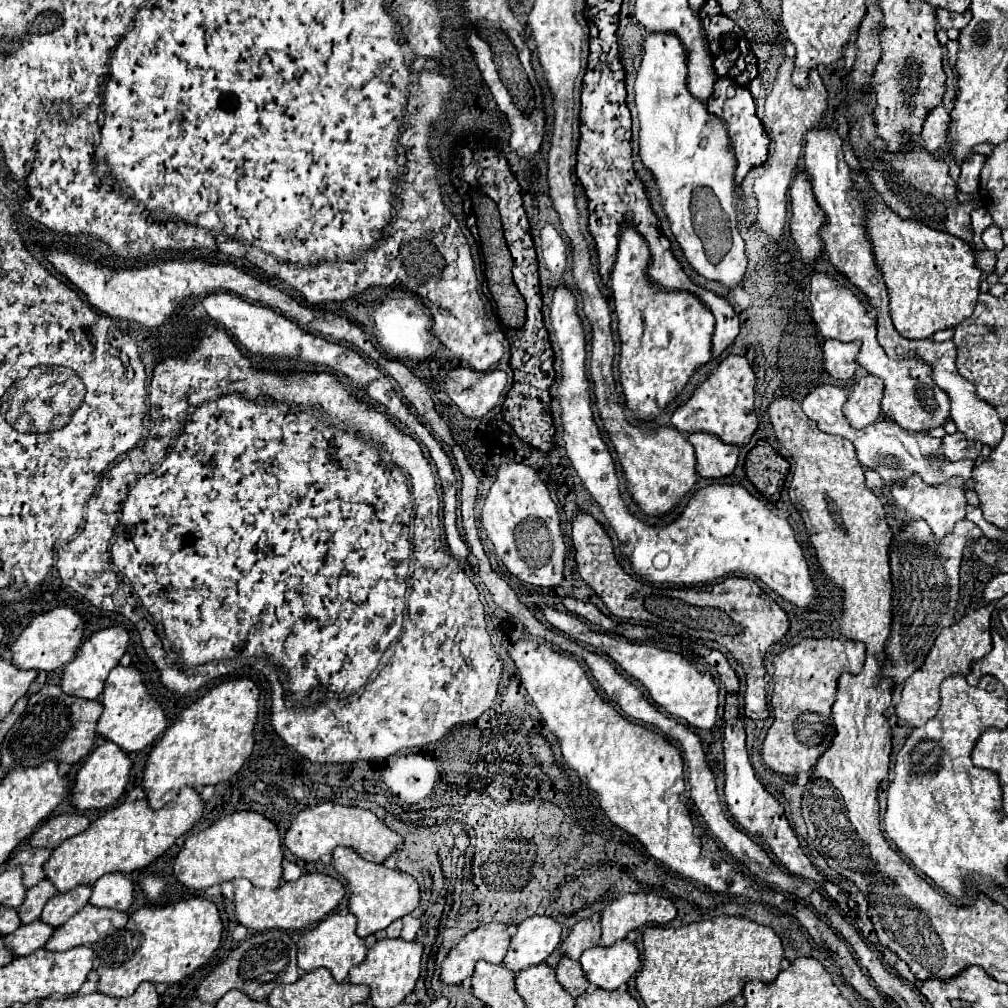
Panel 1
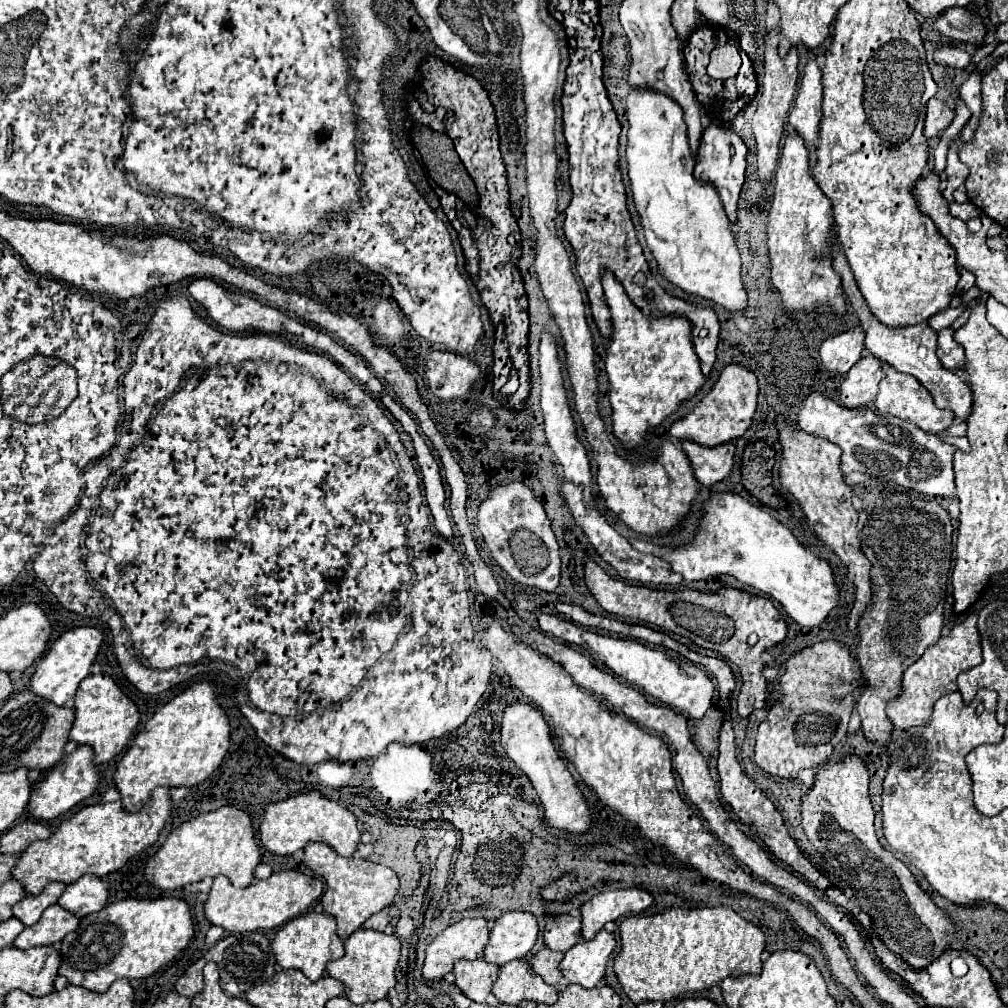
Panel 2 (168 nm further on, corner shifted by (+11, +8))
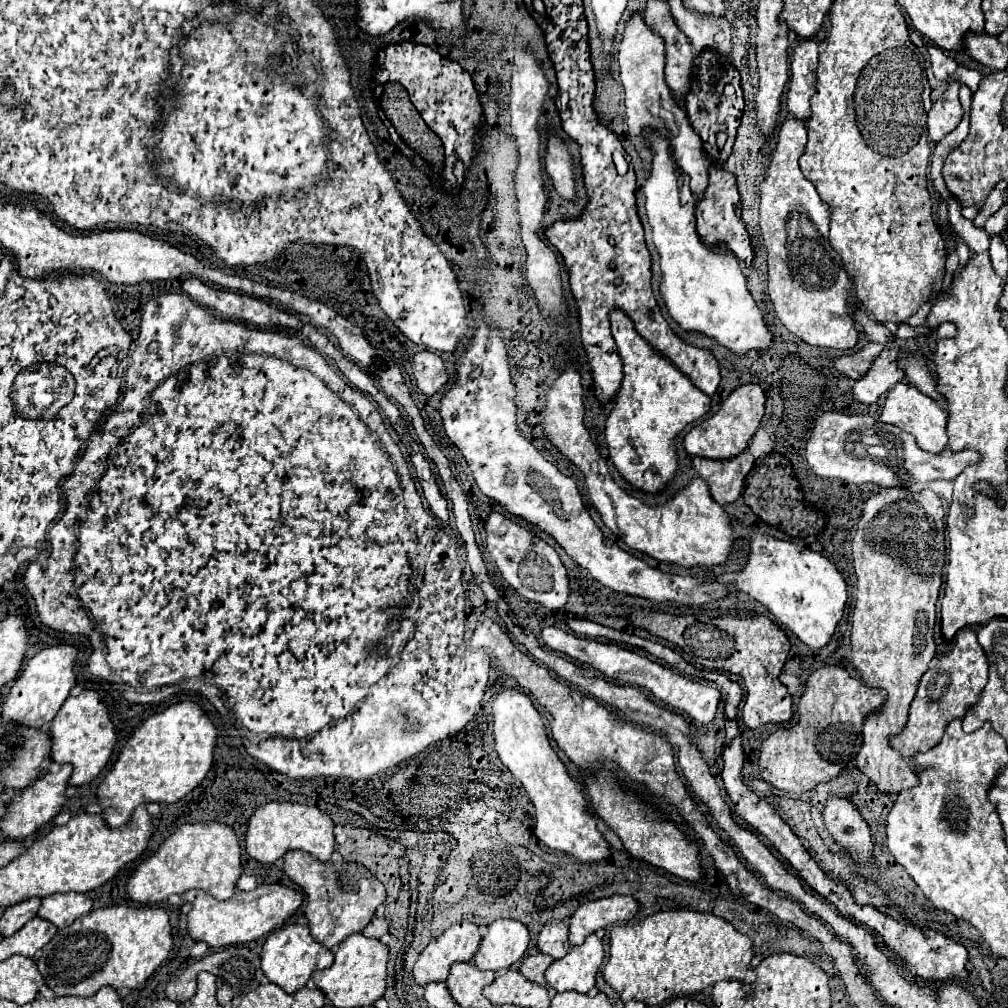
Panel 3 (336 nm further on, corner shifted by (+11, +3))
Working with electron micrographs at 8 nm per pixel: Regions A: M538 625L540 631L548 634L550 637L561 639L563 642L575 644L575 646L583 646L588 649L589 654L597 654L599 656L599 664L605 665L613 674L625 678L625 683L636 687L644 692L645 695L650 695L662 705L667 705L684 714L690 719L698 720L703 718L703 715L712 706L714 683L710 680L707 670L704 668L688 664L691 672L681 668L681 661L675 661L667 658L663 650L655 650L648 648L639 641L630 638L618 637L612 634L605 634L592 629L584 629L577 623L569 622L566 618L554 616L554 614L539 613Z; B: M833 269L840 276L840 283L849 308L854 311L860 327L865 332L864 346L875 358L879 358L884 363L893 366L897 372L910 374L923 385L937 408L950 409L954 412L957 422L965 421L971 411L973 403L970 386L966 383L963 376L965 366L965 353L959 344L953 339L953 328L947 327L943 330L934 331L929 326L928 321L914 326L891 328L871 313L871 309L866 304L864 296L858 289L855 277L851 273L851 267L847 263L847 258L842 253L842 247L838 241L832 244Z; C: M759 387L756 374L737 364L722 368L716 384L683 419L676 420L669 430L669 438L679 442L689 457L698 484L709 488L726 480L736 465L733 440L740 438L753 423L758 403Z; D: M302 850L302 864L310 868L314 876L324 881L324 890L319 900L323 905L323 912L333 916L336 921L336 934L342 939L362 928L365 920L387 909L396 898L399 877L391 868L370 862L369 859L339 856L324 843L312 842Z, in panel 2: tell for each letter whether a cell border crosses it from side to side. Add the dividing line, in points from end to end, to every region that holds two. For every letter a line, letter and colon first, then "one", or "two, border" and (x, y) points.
A: one
B: two, border (936, 331), (935, 353), (940, 363), (944, 367), (960, 373)
C: two, border (679, 442), (689, 439), (707, 447), (719, 445), (727, 441), (732, 442)
D: one

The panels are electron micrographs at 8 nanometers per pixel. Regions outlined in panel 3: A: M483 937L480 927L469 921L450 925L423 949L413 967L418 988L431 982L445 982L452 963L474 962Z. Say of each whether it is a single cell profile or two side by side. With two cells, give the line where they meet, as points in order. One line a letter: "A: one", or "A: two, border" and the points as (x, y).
A: one

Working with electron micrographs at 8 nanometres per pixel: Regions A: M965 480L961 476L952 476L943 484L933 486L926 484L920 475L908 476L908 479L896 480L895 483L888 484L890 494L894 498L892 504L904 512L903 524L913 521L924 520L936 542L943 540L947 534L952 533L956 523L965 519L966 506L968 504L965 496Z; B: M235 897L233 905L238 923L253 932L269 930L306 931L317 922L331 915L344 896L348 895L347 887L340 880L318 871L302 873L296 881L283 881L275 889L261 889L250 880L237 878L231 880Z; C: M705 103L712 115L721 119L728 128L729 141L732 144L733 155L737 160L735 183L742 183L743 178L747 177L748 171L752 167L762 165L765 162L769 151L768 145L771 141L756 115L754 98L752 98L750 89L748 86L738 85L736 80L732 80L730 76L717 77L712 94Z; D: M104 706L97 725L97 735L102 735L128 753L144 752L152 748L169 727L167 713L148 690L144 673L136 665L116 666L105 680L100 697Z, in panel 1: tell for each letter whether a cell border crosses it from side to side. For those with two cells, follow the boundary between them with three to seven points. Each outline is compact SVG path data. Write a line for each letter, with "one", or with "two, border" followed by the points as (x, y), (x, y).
A: one
B: one
C: one
D: one

